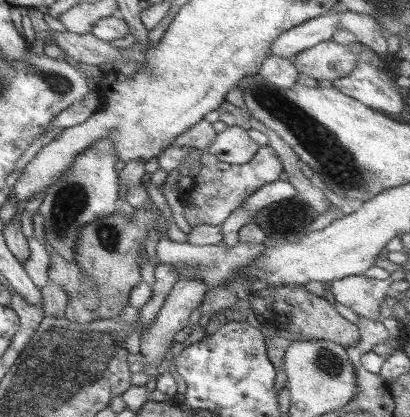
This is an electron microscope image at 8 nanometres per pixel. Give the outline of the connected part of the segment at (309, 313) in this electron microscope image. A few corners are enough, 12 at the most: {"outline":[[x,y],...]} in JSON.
{"outline":[[297,285],[271,287],[283,329],[263,333],[275,389],[287,385],[287,341],[357,345],[357,325],[325,297]]}

